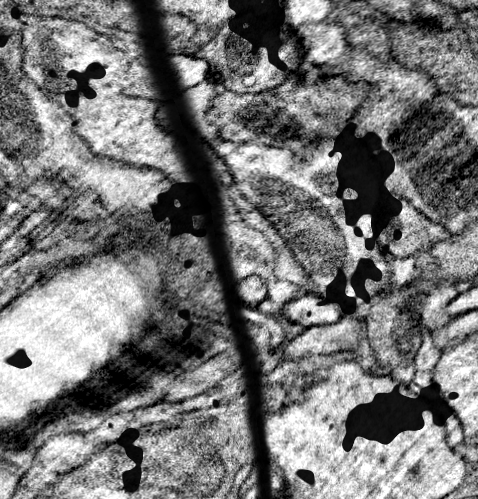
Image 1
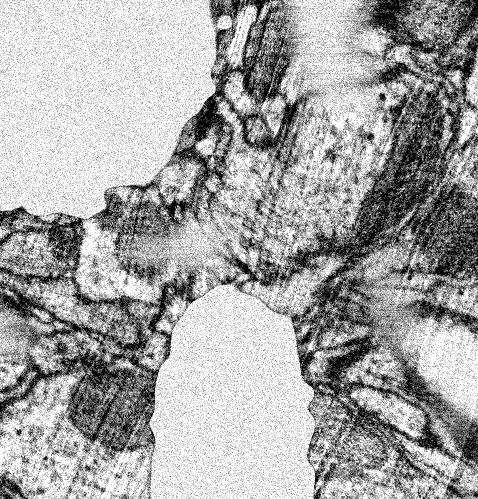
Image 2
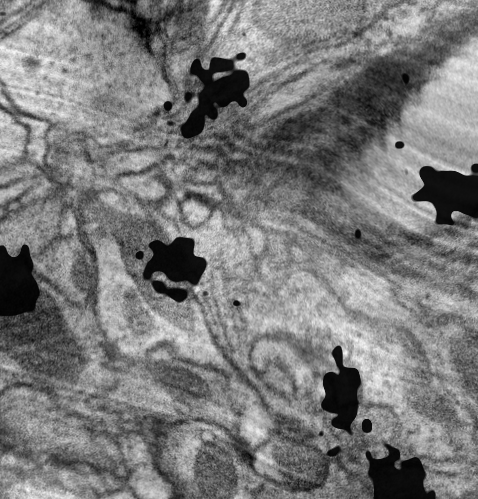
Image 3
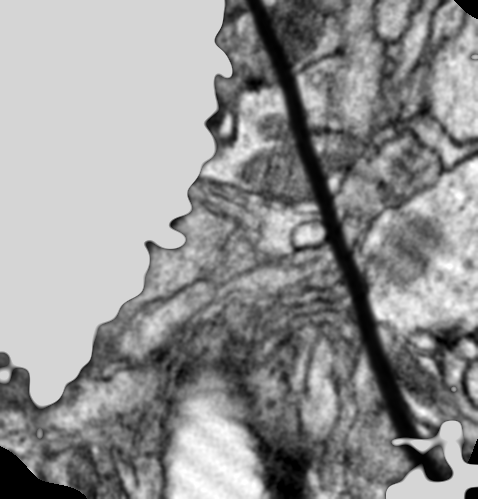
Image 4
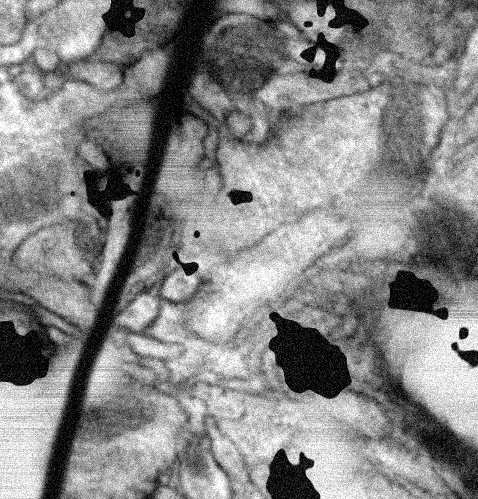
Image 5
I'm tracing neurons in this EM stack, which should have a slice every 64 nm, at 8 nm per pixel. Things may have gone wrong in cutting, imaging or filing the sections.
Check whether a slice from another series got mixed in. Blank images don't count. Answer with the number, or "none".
none

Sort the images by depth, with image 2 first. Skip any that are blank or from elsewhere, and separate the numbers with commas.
2, 5, 4, 3, 1

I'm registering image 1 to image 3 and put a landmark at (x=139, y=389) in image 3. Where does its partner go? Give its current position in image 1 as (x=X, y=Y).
(x=326, y=112)

